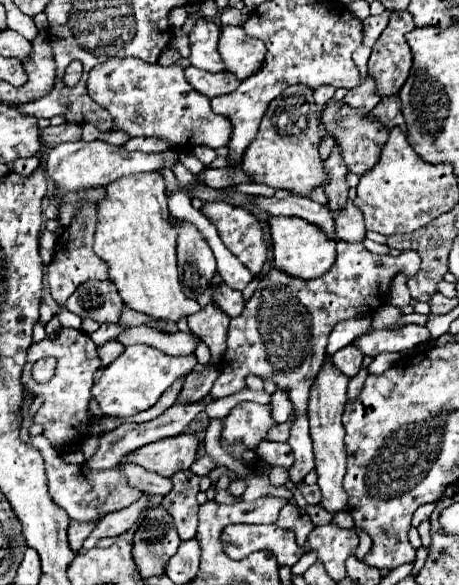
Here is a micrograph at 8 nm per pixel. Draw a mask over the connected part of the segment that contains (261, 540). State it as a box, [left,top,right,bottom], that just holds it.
[222,525,306,567]

